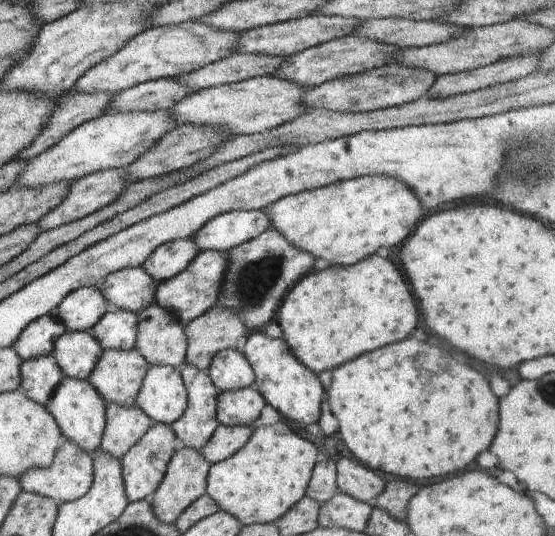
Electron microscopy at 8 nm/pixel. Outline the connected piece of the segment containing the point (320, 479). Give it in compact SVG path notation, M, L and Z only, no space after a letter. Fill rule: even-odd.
M332 459L317 462L308 482L306 495L320 504L331 500L338 492L336 472L336 462Z

